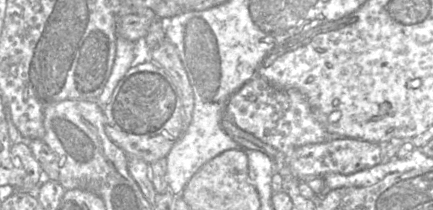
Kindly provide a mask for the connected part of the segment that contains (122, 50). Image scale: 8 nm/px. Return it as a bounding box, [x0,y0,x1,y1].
[96,35,139,108]

